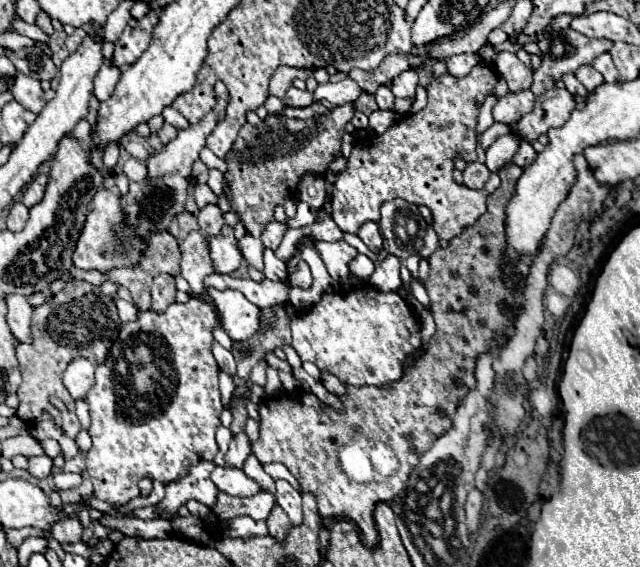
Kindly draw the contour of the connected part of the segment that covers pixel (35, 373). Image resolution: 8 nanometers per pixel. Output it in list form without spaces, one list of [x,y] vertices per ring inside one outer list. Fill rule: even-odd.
[[[68,278],[66,286],[58,294],[54,294],[46,304],[34,308],[32,314],[34,342],[16,346],[16,356],[22,364],[22,378],[24,378],[18,388],[20,396],[18,416],[30,422],[38,418],[42,410],[46,410],[54,416],[56,424],[68,432],[70,438],[76,438],[76,434],[80,432],[80,422],[74,412],[74,400],[70,398],[68,390],[62,384],[62,372],[66,370],[68,362],[72,362],[72,358],[78,358],[84,352],[86,356],[98,358],[98,364],[104,362],[104,358],[108,358],[108,346],[112,346],[112,342],[116,340],[120,326],[124,326],[124,322],[118,316],[112,296],[104,294],[100,286],[88,284],[86,280]],[[50,332],[54,332],[54,338],[50,336]],[[52,396],[64,402],[66,406],[64,412],[52,406],[50,402]]]

